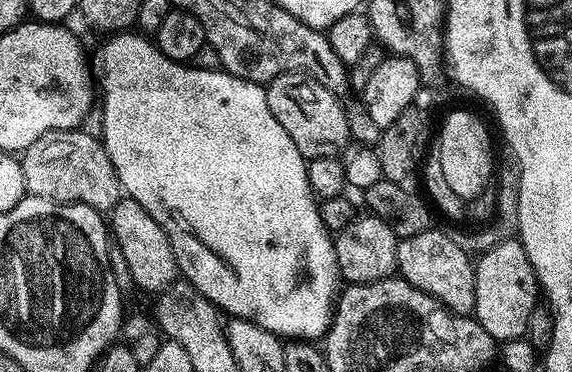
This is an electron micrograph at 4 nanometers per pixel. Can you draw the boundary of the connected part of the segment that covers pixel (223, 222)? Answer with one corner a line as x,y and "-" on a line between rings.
134,30
110,34
105,39
106,41
98,48
98,68
96,64
96,84
100,89
100,104
102,100
100,139
122,184
123,193
129,199
140,202
140,206
144,206
144,210
148,210
148,214
152,214
152,218
160,222
164,234
168,234
168,242
176,254
179,273
227,317
252,322
264,330
273,332
279,338
301,338
307,342
314,342
325,337
336,307
334,283
339,283
340,280
334,241
318,213
319,201
308,186
306,173
308,161
300,154
300,150
296,150
296,142
288,138
284,126
276,122
272,110
268,110
265,87
250,80
241,80
239,76
234,76
225,70
213,72
168,58
159,50
153,39

